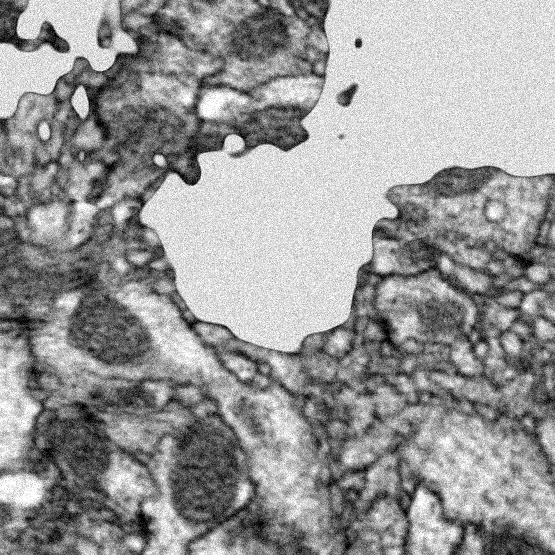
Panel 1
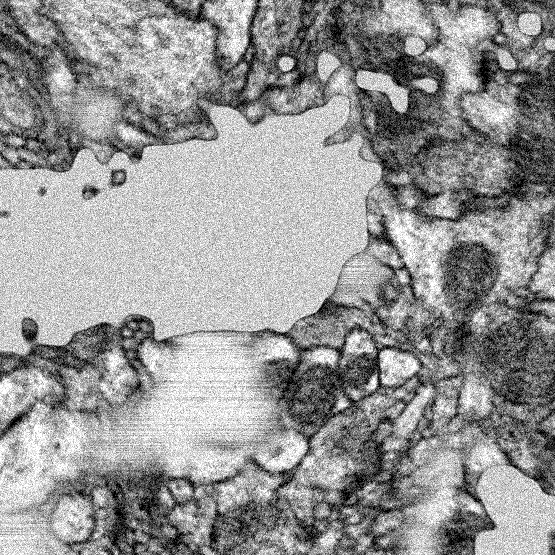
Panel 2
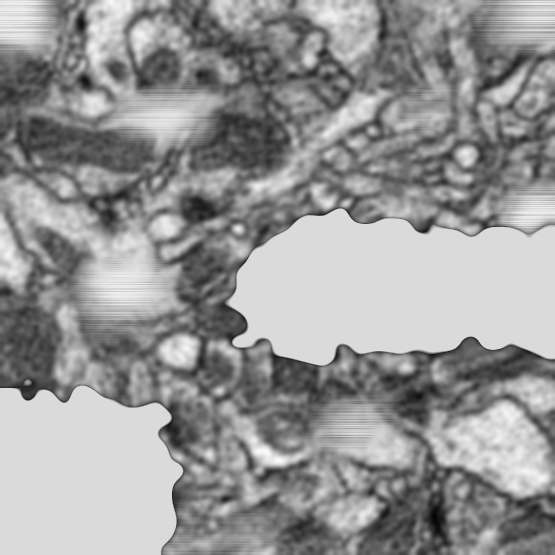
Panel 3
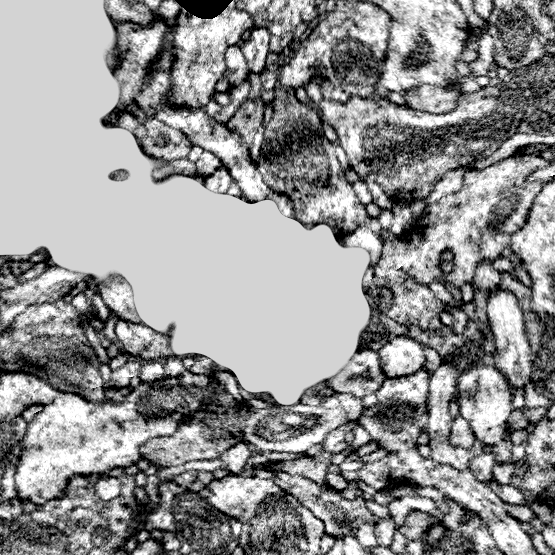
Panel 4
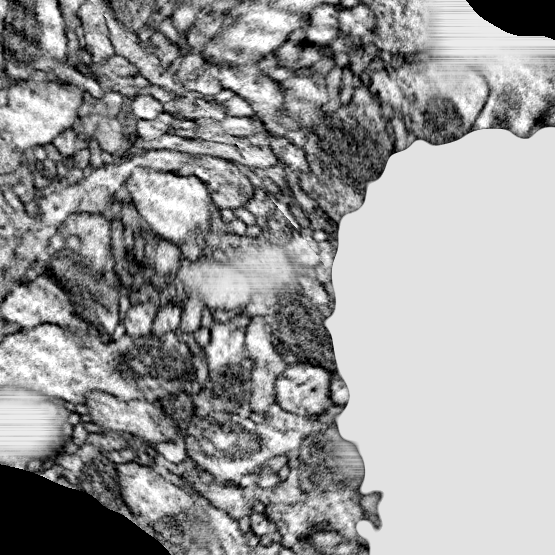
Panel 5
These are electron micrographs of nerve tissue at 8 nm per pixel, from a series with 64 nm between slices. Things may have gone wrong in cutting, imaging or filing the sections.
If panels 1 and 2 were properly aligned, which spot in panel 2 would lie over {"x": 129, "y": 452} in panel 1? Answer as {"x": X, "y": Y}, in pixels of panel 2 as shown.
{"x": 487, "y": 144}

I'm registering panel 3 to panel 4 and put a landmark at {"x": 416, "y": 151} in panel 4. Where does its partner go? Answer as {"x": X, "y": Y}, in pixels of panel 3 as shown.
{"x": 103, "y": 156}

